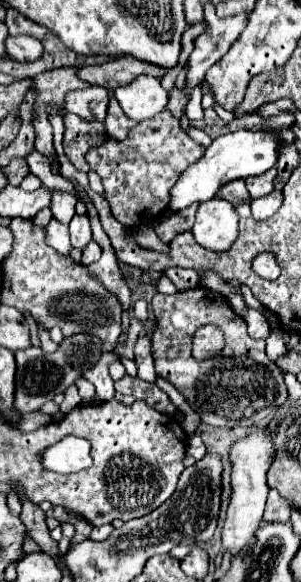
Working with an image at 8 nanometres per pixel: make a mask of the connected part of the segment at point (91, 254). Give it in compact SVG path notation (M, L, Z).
M91 241L91 243L83 249L81 263L83 263L83 265L91 265L91 263L95 263L99 257L101 257L101 247L99 247L95 241Z

